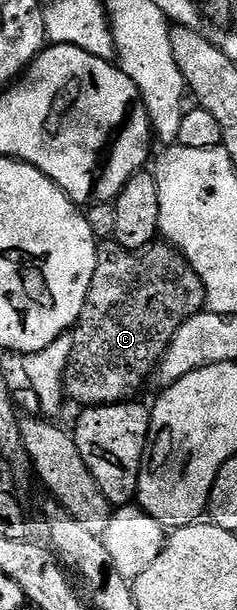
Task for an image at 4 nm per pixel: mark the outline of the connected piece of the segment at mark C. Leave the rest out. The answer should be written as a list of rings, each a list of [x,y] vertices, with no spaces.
[[[114,241],[98,244],[97,269],[93,269],[93,281],[87,294],[81,317],[73,328],[73,353],[69,353],[69,365],[65,369],[63,390],[66,398],[83,403],[84,408],[102,407],[105,403],[130,400],[154,376],[169,341],[189,321],[189,317],[204,310],[207,290],[201,277],[189,265],[189,261],[166,241],[156,241],[139,251],[130,251]]]

